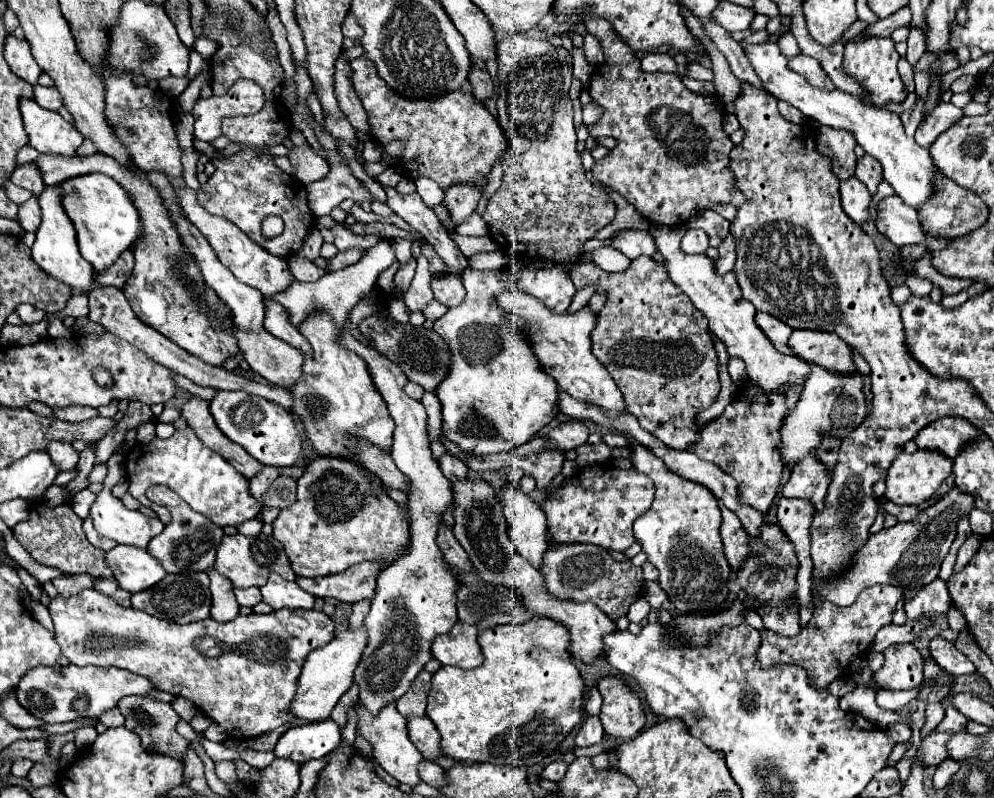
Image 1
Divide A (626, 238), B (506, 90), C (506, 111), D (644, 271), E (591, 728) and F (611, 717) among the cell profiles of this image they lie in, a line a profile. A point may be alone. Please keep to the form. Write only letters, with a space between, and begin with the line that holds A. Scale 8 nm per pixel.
A
B C
D
E
F

